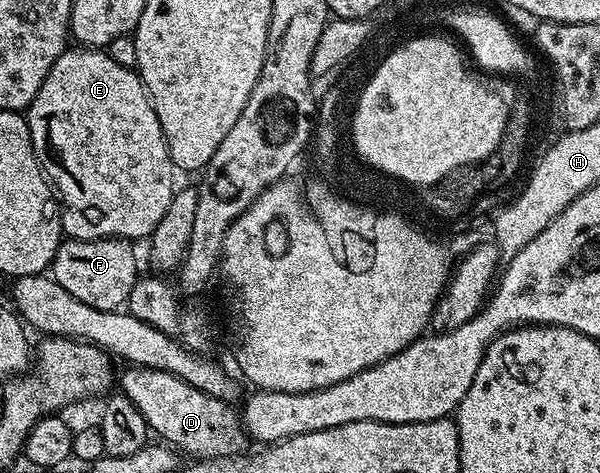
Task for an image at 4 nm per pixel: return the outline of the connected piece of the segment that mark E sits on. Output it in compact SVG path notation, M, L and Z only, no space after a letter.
M68 47L50 67L50 75L38 87L34 103L26 110L30 139L45 177L54 186L62 206L62 229L77 241L103 237L147 239L158 227L174 192L174 166L158 115L148 100L148 90L136 69L114 63L104 49Z

